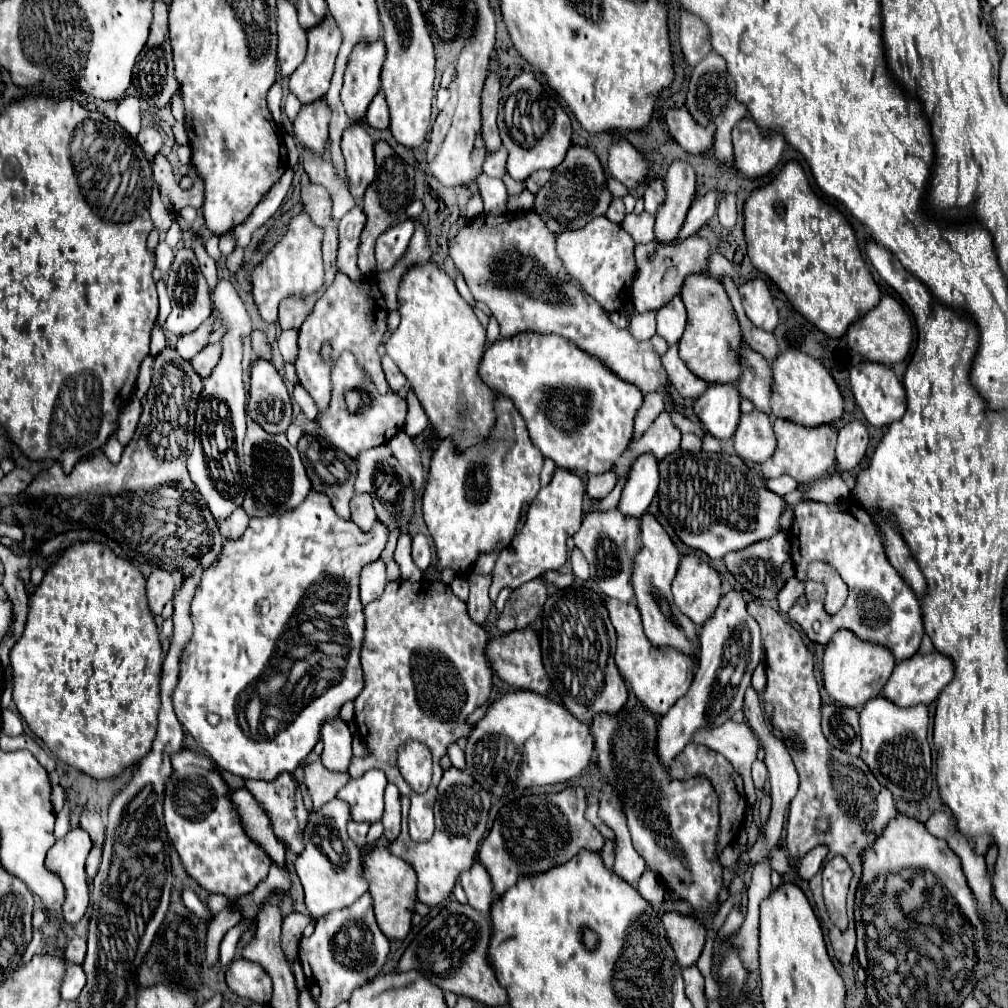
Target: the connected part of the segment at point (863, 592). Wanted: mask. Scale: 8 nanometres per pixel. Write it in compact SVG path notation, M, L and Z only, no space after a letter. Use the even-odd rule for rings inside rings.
M843 499L831 505L803 501L795 505L795 521L789 537L795 537L791 543L791 559L795 565L795 577L799 581L805 579L807 563L821 559L839 571L849 589L845 605L835 615L829 615L823 609L825 587L815 581L805 581L807 605L793 605L789 609L789 619L795 621L813 643L827 645L835 631L847 629L859 639L887 647L895 661L905 661L919 651L923 637L921 603L913 589L903 581L901 575L897 575L897 569L889 563L885 549L881 547L881 539L877 539L873 521L869 519L867 511L857 505L857 501ZM813 621L821 621L821 631L813 631Z

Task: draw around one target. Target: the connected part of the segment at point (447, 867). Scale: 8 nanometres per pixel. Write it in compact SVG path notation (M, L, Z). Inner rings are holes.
M449 767L439 781L439 797L435 803L437 829L427 843L415 843L409 839L409 831L407 831L409 799L401 797L401 807L403 807L401 833L399 833L399 839L395 839L395 843L389 847L389 851L395 857L401 857L405 863L409 863L415 869L417 879L419 879L419 887L417 887L419 901L425 905L431 905L431 907L439 905L453 893L453 887L455 887L461 871L469 869L475 861L479 841L487 831L487 813L491 807L489 795L471 777L471 773Z

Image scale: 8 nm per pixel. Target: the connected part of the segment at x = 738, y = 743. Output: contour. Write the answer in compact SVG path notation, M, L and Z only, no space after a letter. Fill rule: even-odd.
M725 721L719 727L707 727L699 729L693 733L691 743L703 743L709 749L719 751L721 755L727 755L735 771L743 777L745 781L745 795L749 803L755 803L755 787L751 781L751 765L757 759L757 737L749 729L747 723L735 723L735 721Z

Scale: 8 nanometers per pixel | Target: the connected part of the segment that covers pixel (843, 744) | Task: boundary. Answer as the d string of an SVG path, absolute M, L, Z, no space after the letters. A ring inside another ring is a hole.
M821 705L821 729L825 739L849 753L859 755L861 751L861 737L859 737L859 715L855 709L837 707L837 705Z

